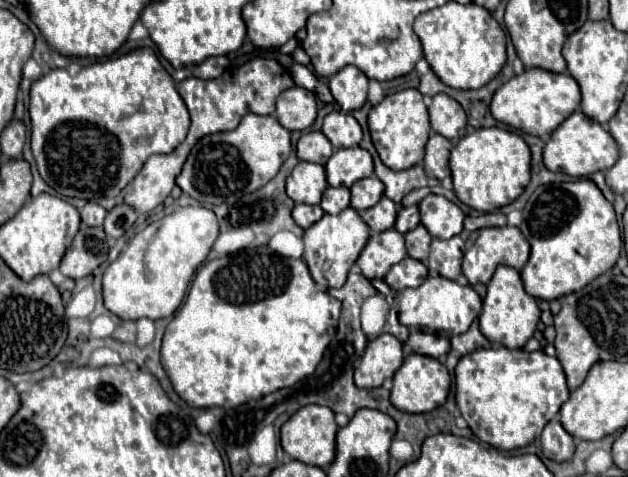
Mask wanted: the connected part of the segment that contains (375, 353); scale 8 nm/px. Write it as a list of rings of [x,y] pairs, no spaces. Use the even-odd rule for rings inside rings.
[[[383,333],[367,343],[365,355],[355,369],[355,385],[363,389],[381,387],[381,383],[401,367],[403,345],[393,335]]]

